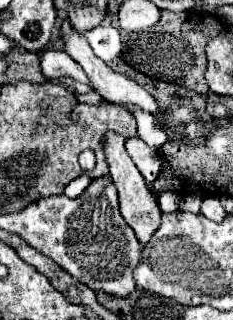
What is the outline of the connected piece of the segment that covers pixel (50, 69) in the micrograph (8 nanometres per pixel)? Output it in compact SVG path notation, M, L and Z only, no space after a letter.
M48 48L48 52L42 52L40 70L42 70L42 76L44 76L46 80L50 80L50 82L58 80L60 76L70 74L74 80L92 86L90 80L88 80L88 76L86 76L84 70L80 68L80 64L76 64L64 50L50 50L50 48Z

